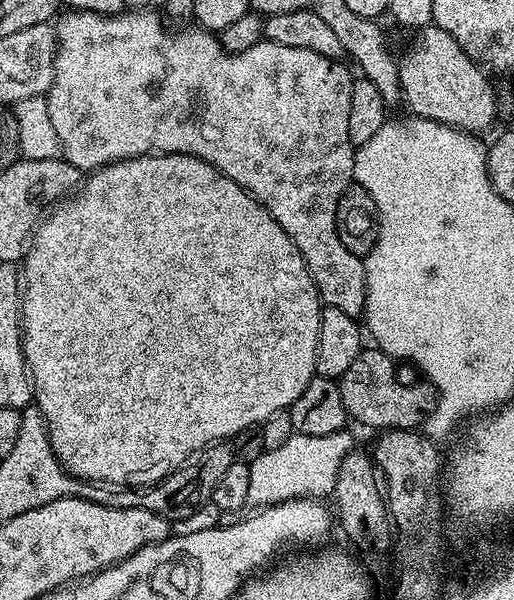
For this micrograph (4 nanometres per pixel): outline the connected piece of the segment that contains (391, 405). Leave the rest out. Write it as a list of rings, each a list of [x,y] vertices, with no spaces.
[[[375,346],[365,347],[350,362],[350,370],[338,378],[340,393],[342,394],[342,406],[346,406],[349,417],[353,421],[365,424],[375,430],[387,430],[389,428],[407,428],[416,430],[424,423],[438,403],[436,387],[427,382],[420,384],[403,384],[396,377],[397,365],[391,356],[381,352]]]

